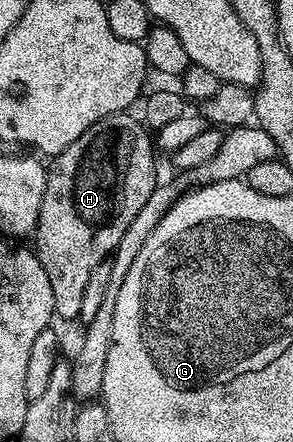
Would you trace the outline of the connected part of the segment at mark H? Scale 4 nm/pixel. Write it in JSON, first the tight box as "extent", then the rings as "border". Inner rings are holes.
{"extent":[33,114,160,321],"border":[[[130,114],[104,118],[80,134],[80,138],[65,148],[61,156],[49,161],[44,202],[40,202],[40,218],[33,237],[33,247],[39,262],[44,266],[44,274],[48,274],[48,282],[52,282],[54,315],[59,321],[79,319],[84,290],[92,274],[116,252],[124,232],[159,183],[160,178],[154,173],[155,141],[139,121],[138,124]]]}

